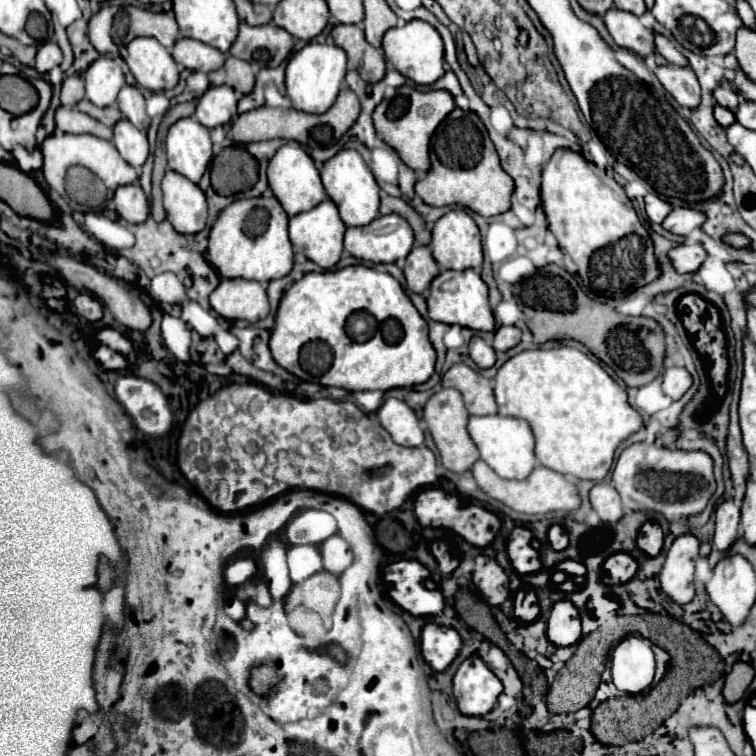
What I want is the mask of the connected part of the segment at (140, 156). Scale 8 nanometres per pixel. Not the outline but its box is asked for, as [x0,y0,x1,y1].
[113,120,149,168]

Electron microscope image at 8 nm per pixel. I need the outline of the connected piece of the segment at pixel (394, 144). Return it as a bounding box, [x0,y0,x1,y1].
[373,86,455,172]

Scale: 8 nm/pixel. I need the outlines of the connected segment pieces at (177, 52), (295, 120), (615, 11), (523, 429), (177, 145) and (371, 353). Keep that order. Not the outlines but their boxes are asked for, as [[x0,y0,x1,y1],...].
[[171,38,225,72],[231,88,361,148],[601,8,655,56],[469,406,535,480],[165,116,213,184],[269,264,437,392]]

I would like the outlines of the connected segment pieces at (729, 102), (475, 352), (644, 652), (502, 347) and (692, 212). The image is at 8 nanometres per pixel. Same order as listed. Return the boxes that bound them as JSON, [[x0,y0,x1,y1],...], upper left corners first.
[[713,86,739,112],[469,336,495,368],[611,636,655,694],[493,326,521,352],[663,208,707,236]]

